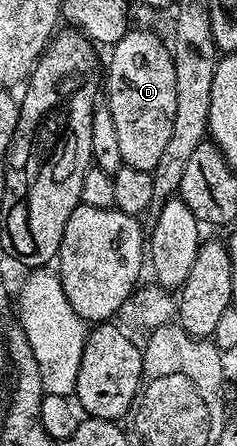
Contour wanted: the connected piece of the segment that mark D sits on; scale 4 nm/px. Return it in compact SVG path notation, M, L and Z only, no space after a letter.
M128 32L110 49L111 61L105 64L105 107L113 114L121 158L128 168L152 173L165 152L177 111L177 81L174 74L172 49L155 32Z

